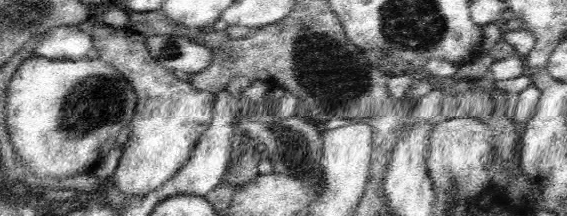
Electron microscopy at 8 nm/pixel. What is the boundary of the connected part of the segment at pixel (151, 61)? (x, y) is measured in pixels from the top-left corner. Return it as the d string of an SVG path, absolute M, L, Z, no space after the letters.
M96 17L92 39L100 53L98 57L123 73L136 92L132 131L112 183L127 196L142 196L162 186L184 165L196 140L208 130L217 93L194 88L189 81L178 79L172 70L156 62L148 48L148 37L141 33L128 31L127 27L112 29L104 25L102 17Z

